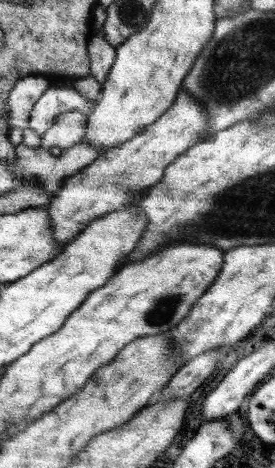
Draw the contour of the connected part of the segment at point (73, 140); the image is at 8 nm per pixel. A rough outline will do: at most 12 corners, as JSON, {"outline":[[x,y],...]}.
{"outline":[[71,110],[58,115],[41,137],[45,149],[82,141],[87,116]]}

